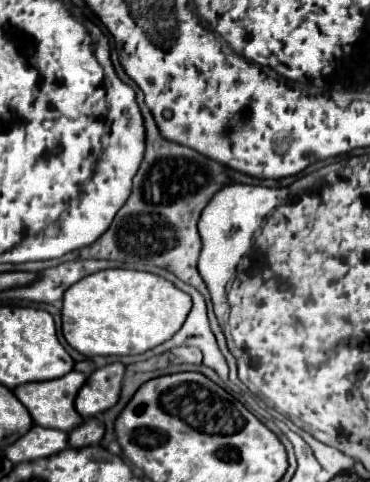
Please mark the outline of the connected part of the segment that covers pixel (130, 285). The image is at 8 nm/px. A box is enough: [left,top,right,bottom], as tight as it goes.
[63,268,191,356]

